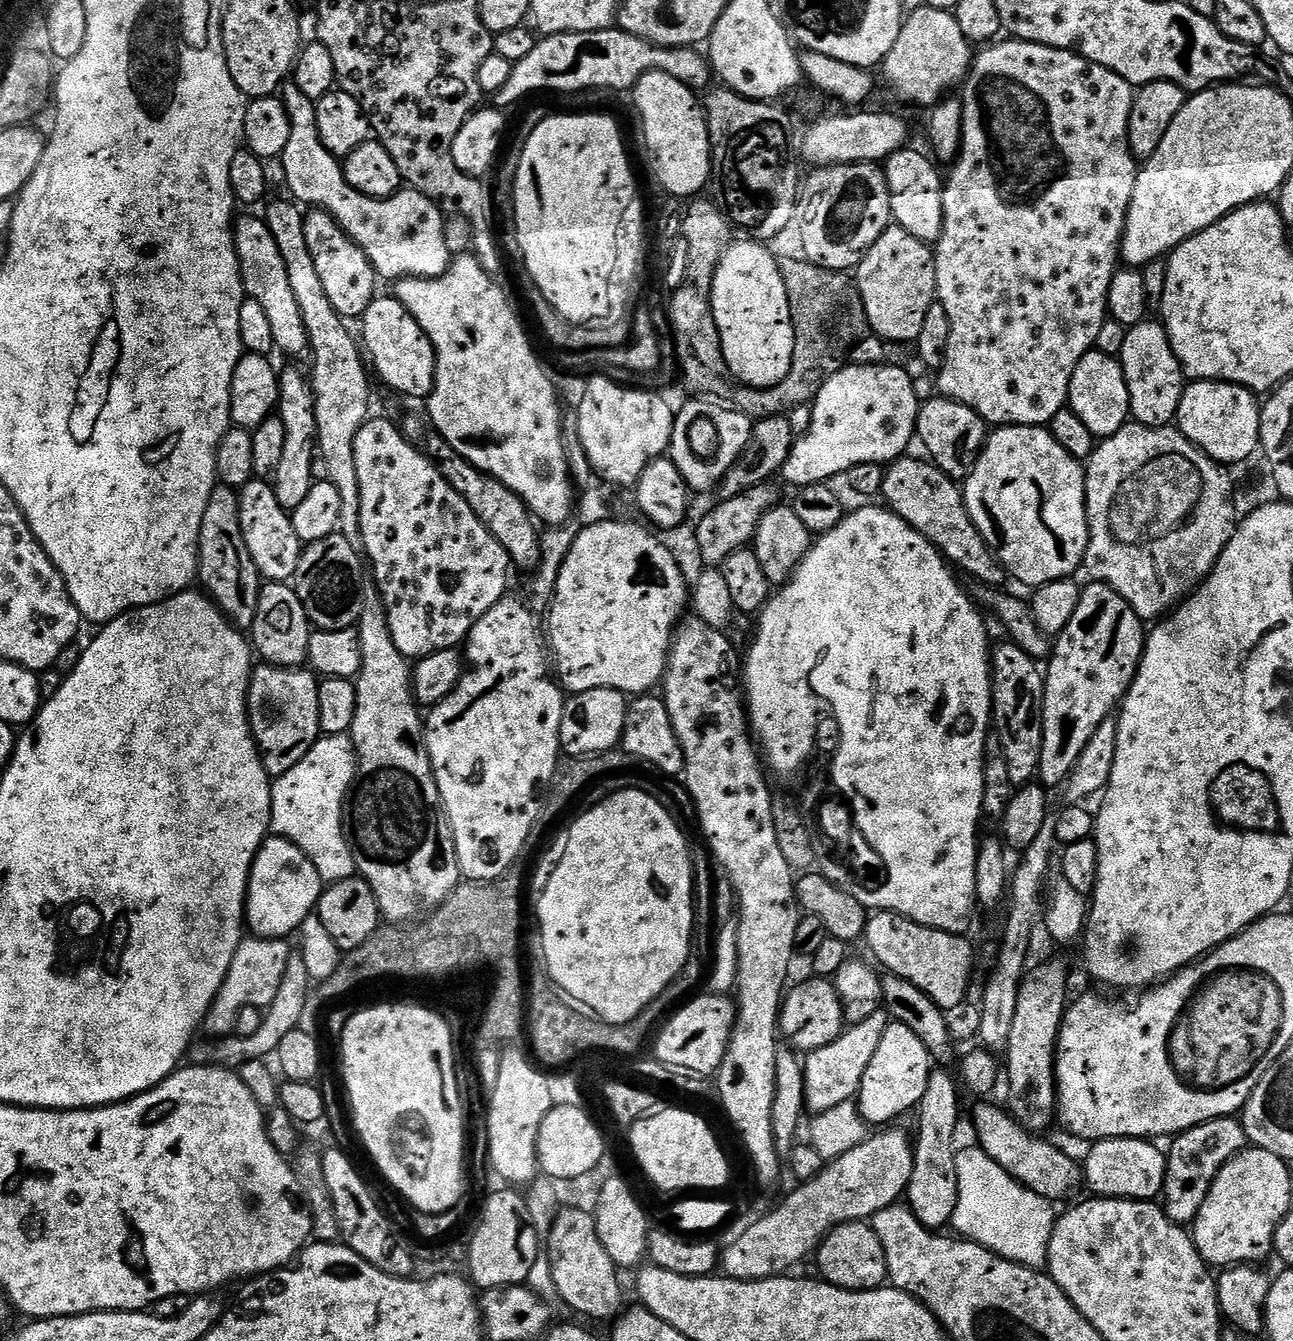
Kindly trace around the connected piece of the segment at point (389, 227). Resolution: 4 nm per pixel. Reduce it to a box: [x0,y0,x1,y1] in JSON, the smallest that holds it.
[282,82,454,282]

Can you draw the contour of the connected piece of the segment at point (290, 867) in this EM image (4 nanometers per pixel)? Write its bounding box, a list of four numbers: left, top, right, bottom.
[245,835,324,939]

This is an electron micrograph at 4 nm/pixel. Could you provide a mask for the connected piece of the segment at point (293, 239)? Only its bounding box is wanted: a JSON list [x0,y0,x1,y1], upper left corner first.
[266,199,372,550]

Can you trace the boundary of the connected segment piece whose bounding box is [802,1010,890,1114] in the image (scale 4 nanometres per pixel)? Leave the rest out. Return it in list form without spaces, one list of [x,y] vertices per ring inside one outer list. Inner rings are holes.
[[[875,1012],[861,1024],[845,1027],[837,1040],[830,1042],[830,1046],[822,1046],[803,1057],[806,1108],[809,1113],[834,1110],[834,1106],[849,1103],[859,1093],[862,1074],[866,1074],[866,1066],[870,1066],[870,1058],[874,1058],[874,1050],[878,1050],[878,1042],[882,1042],[882,1034],[886,1034],[889,1023],[887,1012]]]

